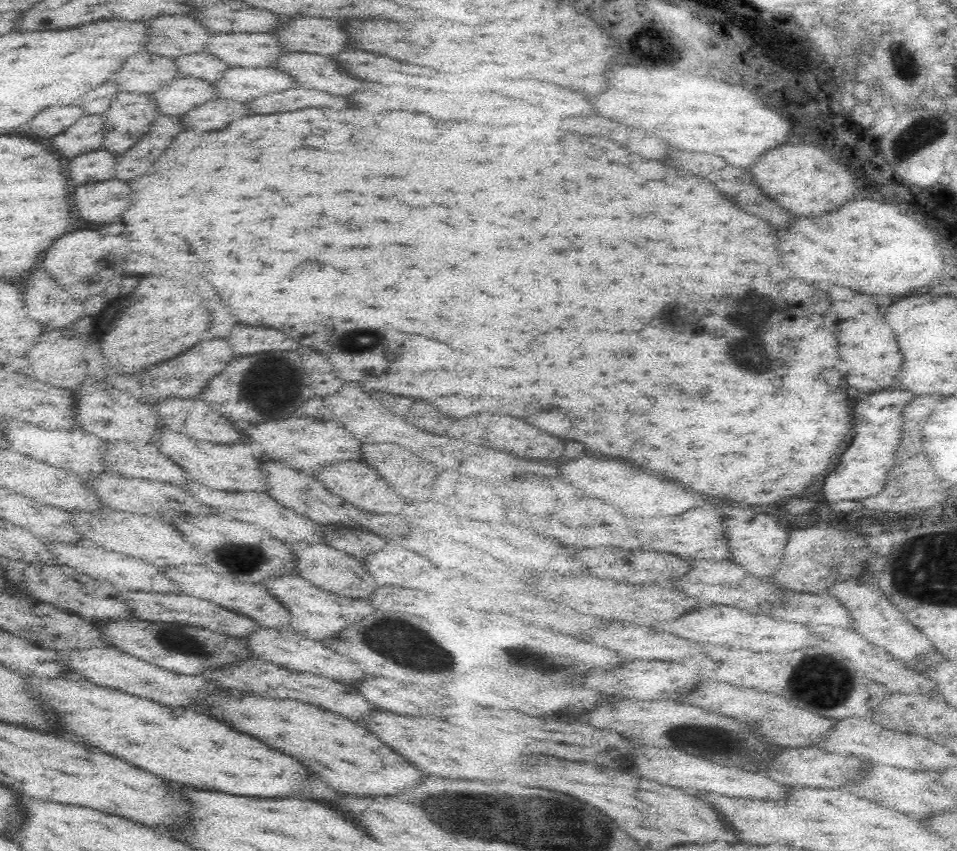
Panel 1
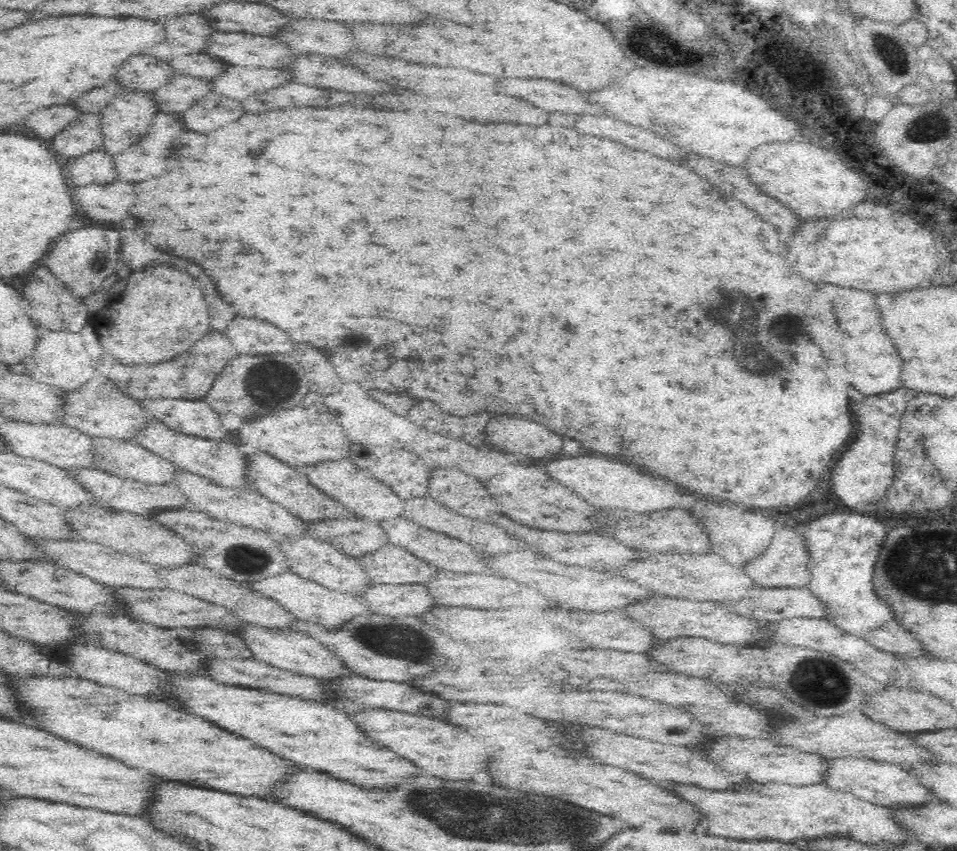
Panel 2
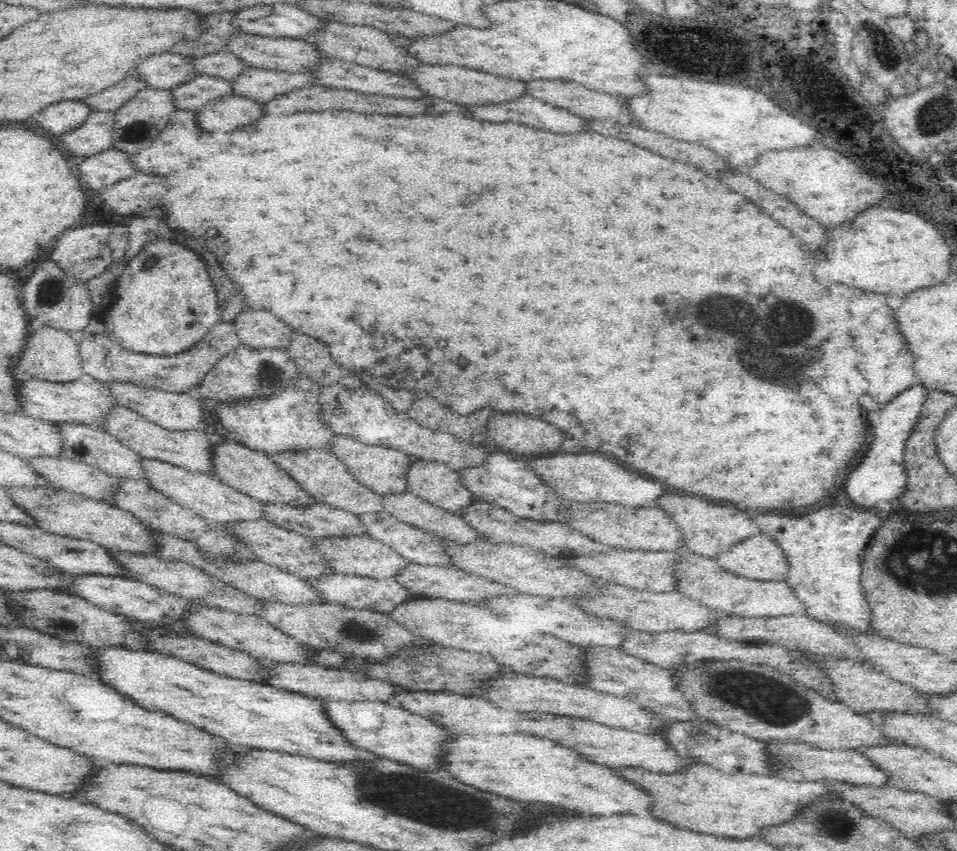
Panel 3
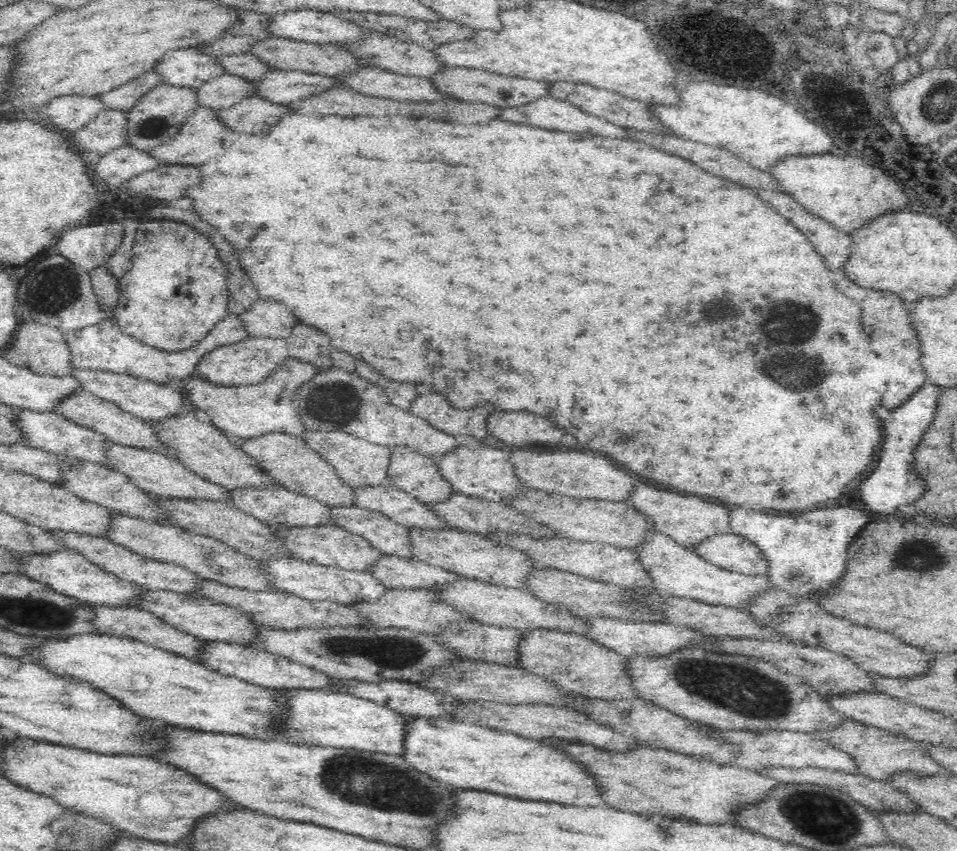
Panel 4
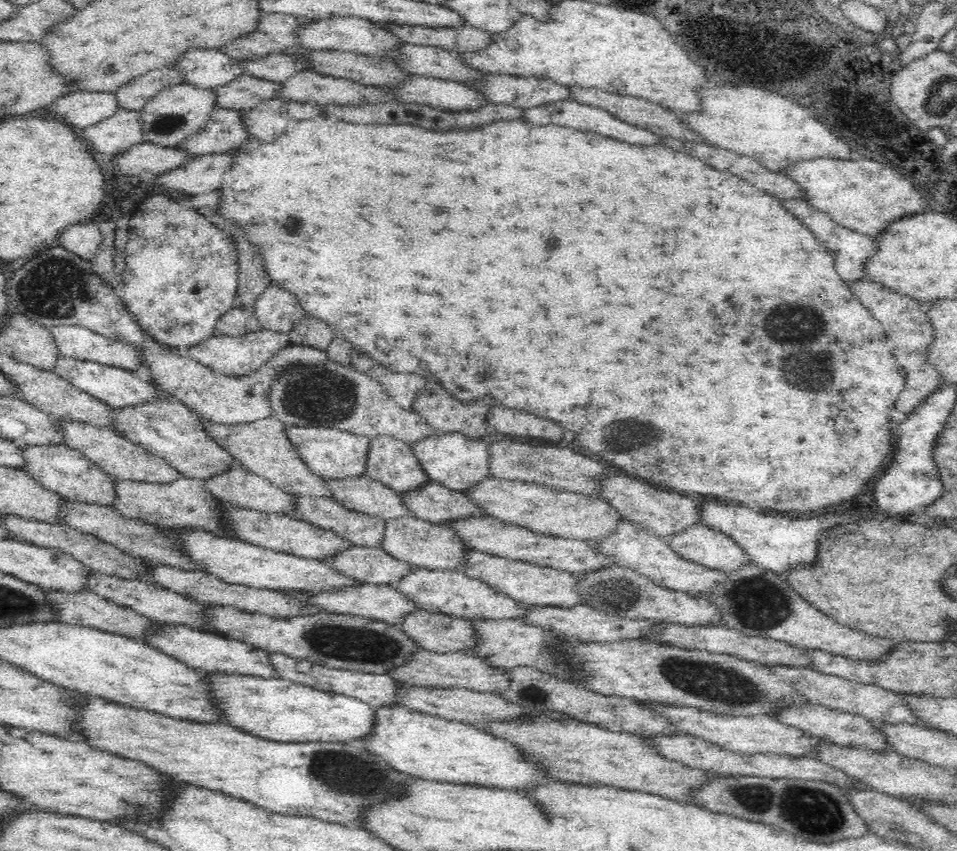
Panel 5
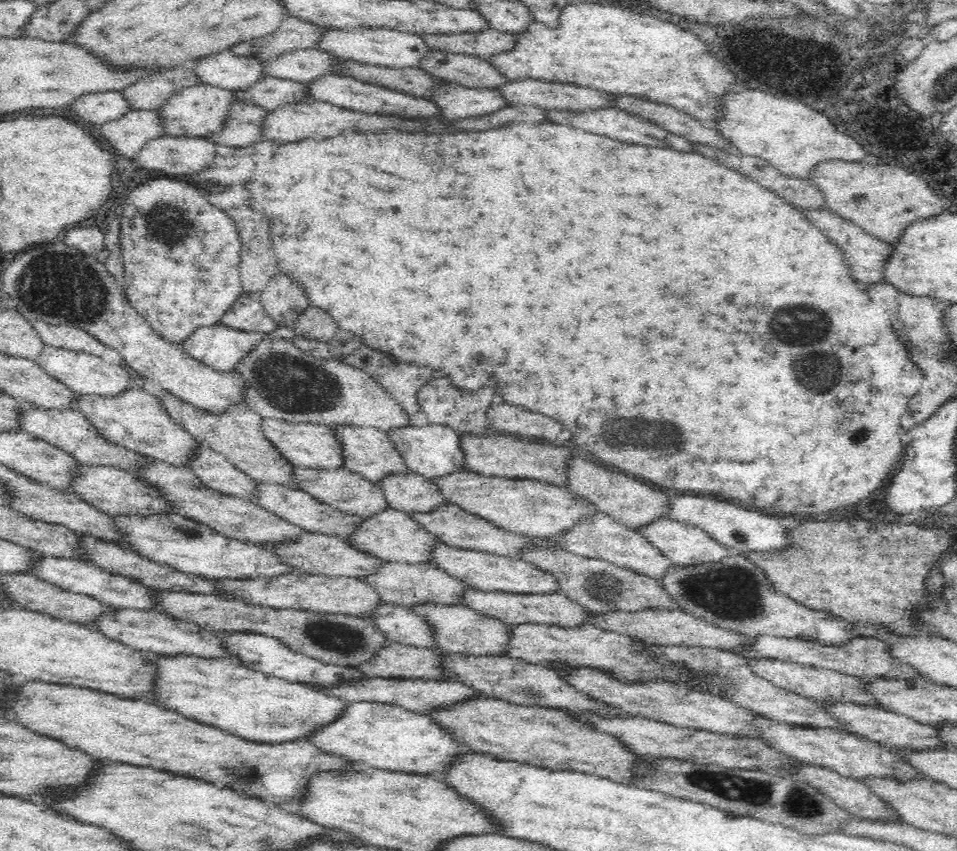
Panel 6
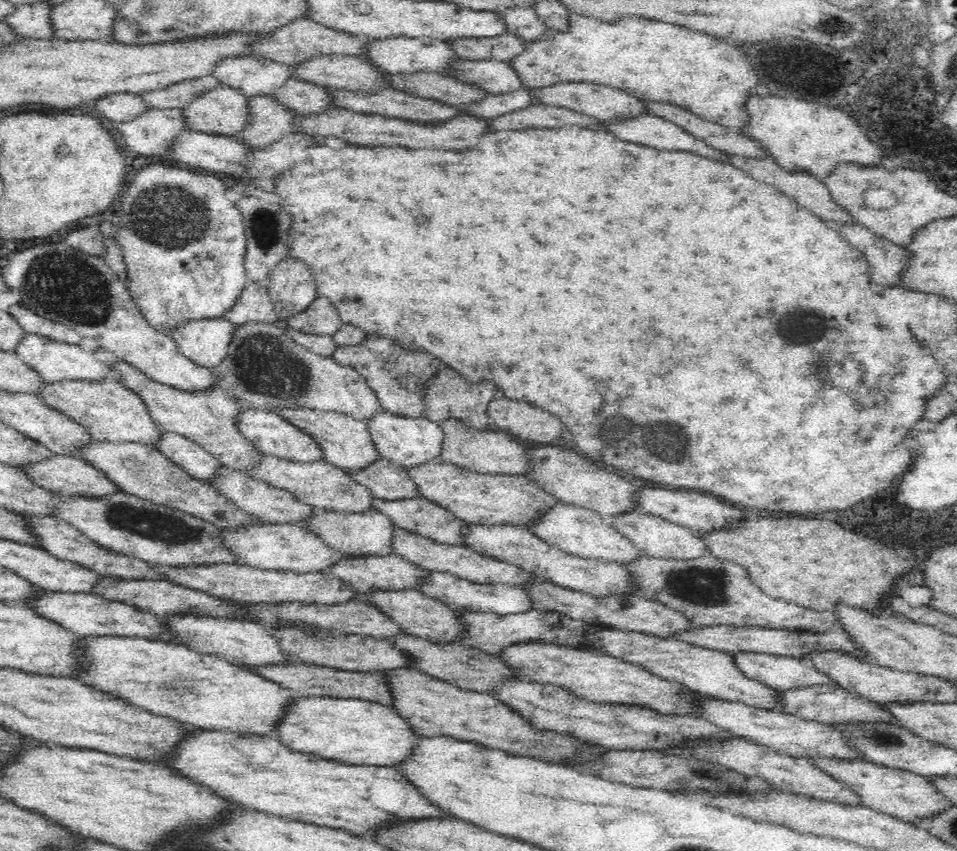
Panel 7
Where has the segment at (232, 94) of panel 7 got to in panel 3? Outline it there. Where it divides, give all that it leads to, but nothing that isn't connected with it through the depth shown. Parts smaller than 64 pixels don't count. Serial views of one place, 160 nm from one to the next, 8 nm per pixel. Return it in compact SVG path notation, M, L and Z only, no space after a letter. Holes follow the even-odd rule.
M144 88L142 92L134 94L132 98L116 109L116 122L114 122L114 130L112 130L112 148L122 150L126 154L136 154L142 148L146 148L146 144L150 144L150 140L154 140L158 136L158 132L166 126L166 120L169 119L171 112L176 111L170 90L160 90Z

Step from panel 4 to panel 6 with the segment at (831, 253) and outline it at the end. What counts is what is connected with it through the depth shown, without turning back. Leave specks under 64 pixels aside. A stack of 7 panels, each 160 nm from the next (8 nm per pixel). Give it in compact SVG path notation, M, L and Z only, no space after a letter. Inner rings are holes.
M829 209L804 210L806 210L806 218L808 218L818 230L822 230L835 246L840 248L844 256L844 263L846 264L846 268L848 268L848 274L850 274L851 278L854 278L856 282L866 282L866 284L878 282L878 280L882 278L883 274L880 270L885 266L884 262L886 262L893 251L892 244L882 242L882 240L878 240L874 238L874 236L862 232L862 228L858 228L858 226L854 226L854 224L842 220L840 216L830 214L831 211Z

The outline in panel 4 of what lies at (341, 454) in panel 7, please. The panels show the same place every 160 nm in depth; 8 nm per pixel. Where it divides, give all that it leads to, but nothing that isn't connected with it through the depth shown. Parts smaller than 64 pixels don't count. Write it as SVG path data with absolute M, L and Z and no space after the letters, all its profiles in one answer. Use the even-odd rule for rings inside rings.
M394 446L391 449L388 476L392 487L408 492L413 498L430 506L448 503L456 494L442 475L435 458L407 446Z

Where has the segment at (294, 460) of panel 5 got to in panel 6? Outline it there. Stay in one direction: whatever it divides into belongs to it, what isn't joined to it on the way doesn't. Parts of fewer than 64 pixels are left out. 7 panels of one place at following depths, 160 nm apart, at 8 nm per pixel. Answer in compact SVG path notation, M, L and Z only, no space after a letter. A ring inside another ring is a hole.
M168 392L160 399L174 420L187 432L192 433L200 441L200 444L205 444L210 449L223 454L231 463L234 463L234 466L237 466L255 481L276 483L291 489L298 489L298 481L294 475L295 464L284 457L274 446L274 443L266 437L265 428L263 428L265 418L252 410L248 403L236 404L228 410L228 413L216 416L210 415L205 410L196 408Z

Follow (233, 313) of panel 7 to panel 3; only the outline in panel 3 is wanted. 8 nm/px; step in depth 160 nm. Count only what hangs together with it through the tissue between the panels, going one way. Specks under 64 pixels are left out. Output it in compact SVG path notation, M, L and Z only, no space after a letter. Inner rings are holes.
M100 316L90 320L88 326L75 335L80 344L85 373L104 383L132 384L134 387L154 388L166 393L181 394L199 387L205 377L242 344L232 322L214 325L191 349L173 356L136 355L126 352L103 331Z

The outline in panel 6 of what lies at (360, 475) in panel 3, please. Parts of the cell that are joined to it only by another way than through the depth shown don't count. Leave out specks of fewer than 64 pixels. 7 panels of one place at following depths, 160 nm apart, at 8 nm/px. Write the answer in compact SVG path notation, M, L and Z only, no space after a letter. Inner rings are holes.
M265 418L263 428L265 428L266 437L295 466L315 468L315 470L338 470L338 468L345 468L344 443L338 437L337 430L334 427L309 423L293 424L284 420Z

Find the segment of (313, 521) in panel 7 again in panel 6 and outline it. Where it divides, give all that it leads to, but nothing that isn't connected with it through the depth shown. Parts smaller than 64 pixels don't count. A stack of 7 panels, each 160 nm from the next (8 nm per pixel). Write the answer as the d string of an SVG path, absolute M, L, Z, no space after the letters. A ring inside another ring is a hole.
M388 508L366 517L362 522L360 532L349 539L354 547L362 551L370 552L371 555L380 557L388 563L400 562L409 564L428 564L434 560L434 548L442 543L441 537L432 533L421 525L407 512Z

